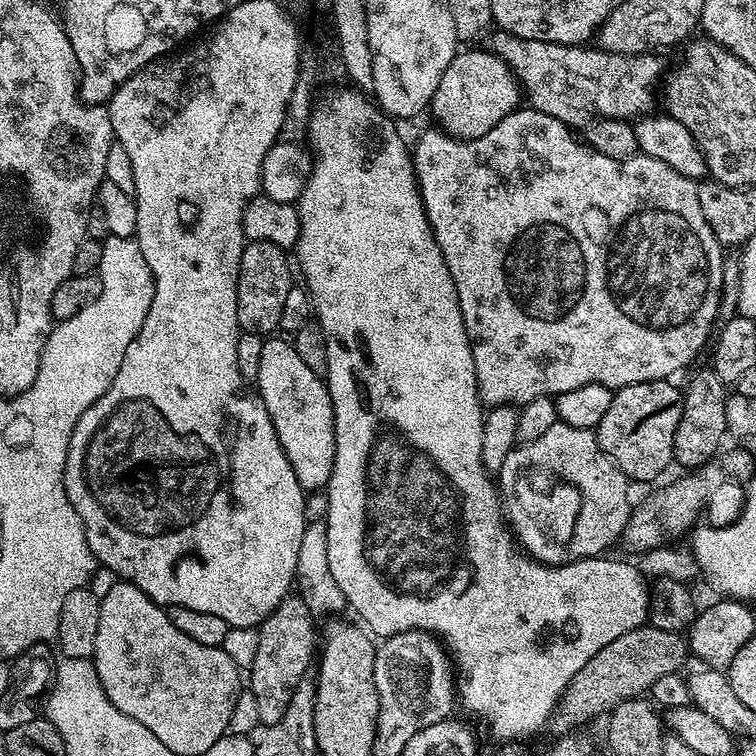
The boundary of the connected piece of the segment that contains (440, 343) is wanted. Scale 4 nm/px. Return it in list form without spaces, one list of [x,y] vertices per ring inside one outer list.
[[[352,86],[347,87],[330,93],[322,102],[320,100],[313,107],[312,116],[309,118],[306,140],[312,143],[310,152],[314,159],[312,173],[298,201],[300,236],[294,249],[295,263],[296,260],[300,263],[304,284],[312,295],[313,306],[316,307],[315,319],[326,334],[326,383],[332,399],[336,427],[336,457],[326,489],[326,558],[330,558],[330,574],[334,582],[338,582],[338,590],[342,590],[345,605],[349,609],[353,608],[364,619],[363,627],[369,633],[383,638],[399,632],[418,631],[430,632],[439,637],[450,653],[458,673],[455,682],[459,707],[481,716],[500,742],[524,742],[527,736],[549,727],[552,714],[566,686],[572,681],[574,674],[578,674],[578,670],[582,670],[582,666],[586,666],[586,662],[590,662],[590,658],[594,658],[594,654],[602,650],[602,646],[610,646],[614,638],[622,638],[622,634],[630,630],[645,627],[650,584],[647,579],[644,581],[644,576],[638,569],[624,568],[620,560],[593,558],[575,560],[573,564],[541,564],[518,547],[500,506],[497,481],[482,462],[482,430],[486,408],[480,402],[476,385],[472,343],[462,322],[456,283],[454,278],[450,278],[446,258],[426,218],[409,145],[404,145],[404,140],[396,129],[397,121],[393,117],[369,97],[368,101],[363,91]]]

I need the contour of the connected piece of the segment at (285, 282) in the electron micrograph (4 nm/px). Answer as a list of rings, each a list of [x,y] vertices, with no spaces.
[[[254,240],[245,243],[236,287],[241,332],[253,332],[262,337],[275,333],[272,331],[279,326],[284,307],[288,304],[288,295],[292,292],[292,272],[288,269],[288,260],[290,264],[289,253],[274,242]]]

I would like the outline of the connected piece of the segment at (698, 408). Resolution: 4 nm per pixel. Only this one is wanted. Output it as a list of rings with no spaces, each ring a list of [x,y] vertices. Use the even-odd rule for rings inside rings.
[[[704,366],[701,372],[693,374],[692,381],[688,384],[688,392],[686,388],[683,393],[682,418],[678,418],[678,430],[674,430],[672,451],[675,463],[680,463],[684,470],[703,468],[725,447],[724,436],[729,435],[726,422],[726,402],[729,395],[729,389],[711,367]]]

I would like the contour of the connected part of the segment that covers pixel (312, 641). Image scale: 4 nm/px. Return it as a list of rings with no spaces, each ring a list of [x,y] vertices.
[[[289,594],[260,625],[258,650],[254,653],[254,662],[250,669],[250,690],[258,702],[258,718],[261,725],[276,724],[278,718],[286,714],[286,706],[290,706],[290,698],[298,682],[309,675],[314,664],[314,653],[318,648],[315,622],[317,623],[308,603],[299,595]]]

